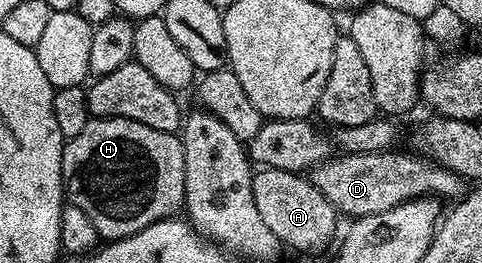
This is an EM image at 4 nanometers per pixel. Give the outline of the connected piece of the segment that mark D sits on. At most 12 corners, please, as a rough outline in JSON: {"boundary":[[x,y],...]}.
{"boundary":[[400,149],[344,153],[310,178],[341,216],[456,201],[466,180]]}

